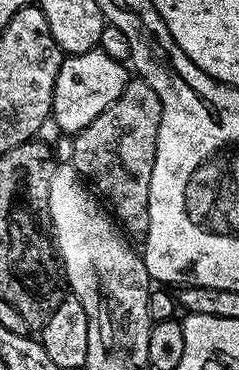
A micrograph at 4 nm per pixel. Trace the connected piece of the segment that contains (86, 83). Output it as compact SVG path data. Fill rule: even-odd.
M100 48L83 54L63 57L60 72L56 76L56 88L52 96L52 122L55 122L67 136L79 134L104 108L108 108L124 92L128 81L127 67L112 60Z

